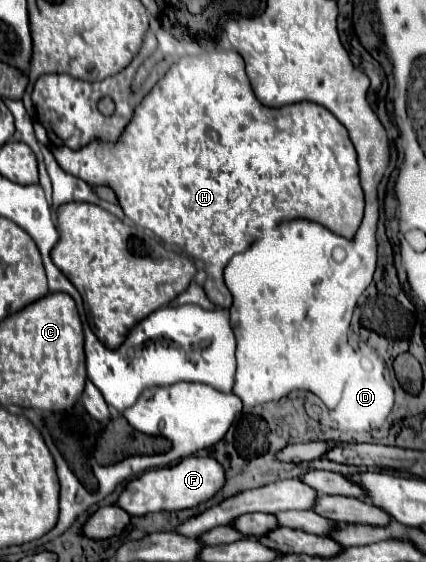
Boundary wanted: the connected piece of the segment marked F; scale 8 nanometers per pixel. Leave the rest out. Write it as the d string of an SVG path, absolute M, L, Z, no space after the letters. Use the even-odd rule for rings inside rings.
M185 457L173 467L151 469L131 479L125 489L119 493L117 507L127 511L129 515L145 515L153 511L179 511L187 507L195 507L201 501L207 501L223 487L225 475L223 467L213 457Z

